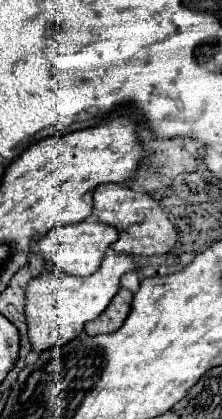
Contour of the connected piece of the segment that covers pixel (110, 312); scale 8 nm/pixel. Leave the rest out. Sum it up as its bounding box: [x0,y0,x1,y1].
[84,289,132,335]

